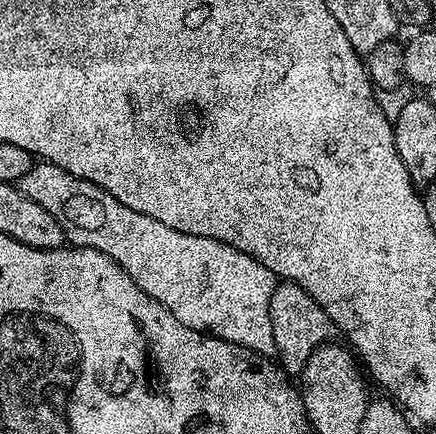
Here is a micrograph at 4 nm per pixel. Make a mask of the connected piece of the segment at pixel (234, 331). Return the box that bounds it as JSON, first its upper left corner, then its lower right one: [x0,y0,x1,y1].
[17,161,277,357]

